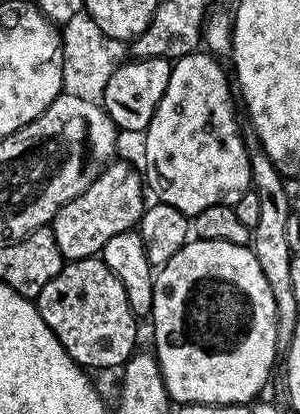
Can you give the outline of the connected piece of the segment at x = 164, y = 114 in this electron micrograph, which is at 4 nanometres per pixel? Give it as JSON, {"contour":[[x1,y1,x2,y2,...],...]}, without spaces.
{"contour":[[203,49,191,51,174,60,165,97,161,97,161,105,157,105,157,113,153,113,153,121,149,121,142,136,143,159,147,162,146,190,150,194,152,191,158,202,173,205,173,209,188,217,201,213,201,209,209,209,209,205,234,207,247,191,252,190,247,146,239,119,235,116,237,99,233,94,233,83,228,68,226,71,219,63,222,62,216,56]]}

